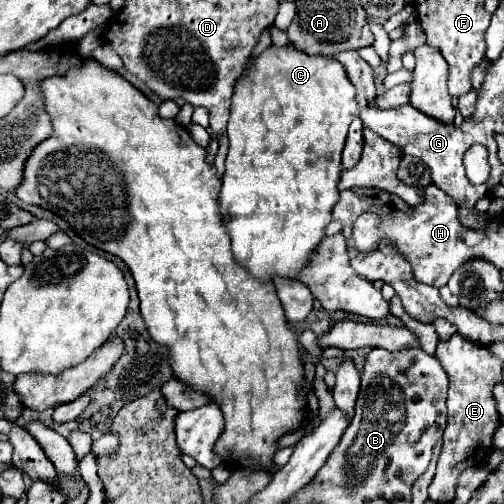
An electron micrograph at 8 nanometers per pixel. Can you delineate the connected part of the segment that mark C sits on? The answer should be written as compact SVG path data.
M269 45L261 55L257 55L243 69L243 75L233 85L231 115L229 115L229 125L227 125L229 151L227 151L227 159L225 159L225 175L223 175L223 189L219 193L219 201L221 201L221 213L225 217L227 233L231 237L231 251L233 251L235 259L245 269L249 269L255 277L259 277L263 281L271 281L275 275L297 279L297 273L309 263L309 257L311 257L313 249L325 237L327 223L331 223L331 209L339 201L337 183L339 183L339 173L341 173L341 151L345 147L347 129L349 129L351 121L357 115L359 115L359 109L357 109L357 101L355 101L355 87L349 81L349 75L345 71L345 67L333 57L307 55L303 51L297 51L293 45L285 45L285 47Z

